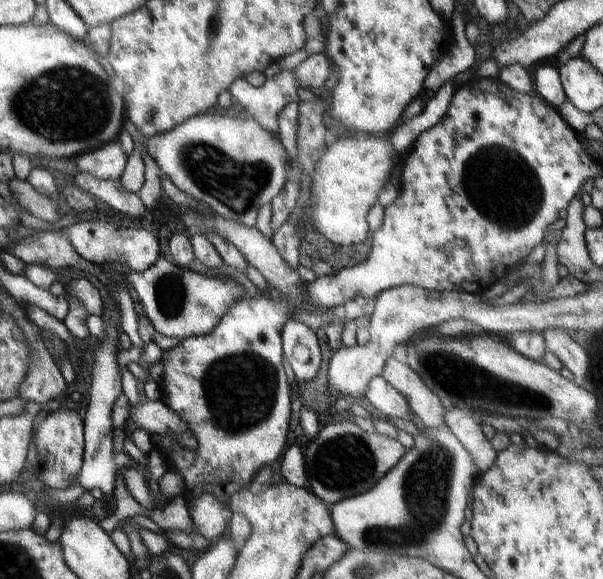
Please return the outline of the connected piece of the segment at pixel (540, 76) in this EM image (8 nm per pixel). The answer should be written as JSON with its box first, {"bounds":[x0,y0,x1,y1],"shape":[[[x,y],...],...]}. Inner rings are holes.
{"bounds":[531,63,567,110],"shape":[[[540,63],[533,68],[531,73],[534,88],[536,88],[539,97],[558,110],[567,101],[558,69]]]}

